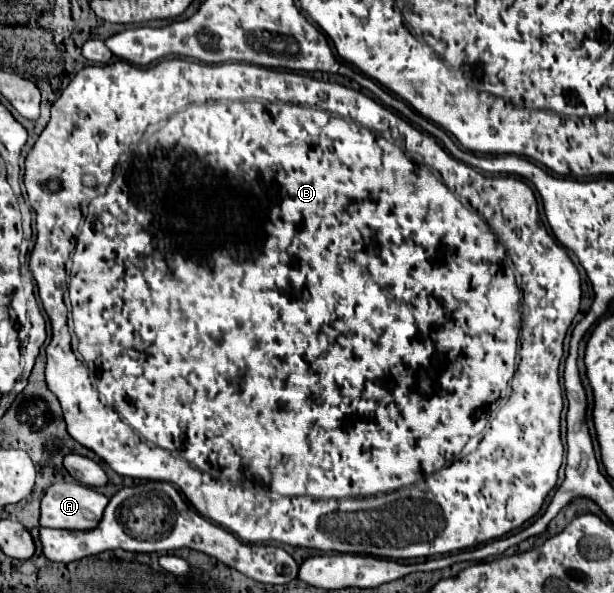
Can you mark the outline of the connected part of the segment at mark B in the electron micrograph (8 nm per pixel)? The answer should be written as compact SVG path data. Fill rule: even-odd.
M118 59L118 61L114 61L114 63L112 63L112 65L90 65L90 67L84 67L84 69L82 69L82 71L80 71L80 73L78 73L78 75L76 75L76 77L74 77L74 79L72 79L72 81L70 81L70 85L68 85L68 87L66 87L66 89L64 89L64 91L62 91L62 95L60 95L60 97L58 97L58 101L56 101L56 103L54 103L54 105L52 105L52 117L50 117L50 121L48 121L48 125L46 125L46 129L44 129L44 131L42 131L42 135L40 135L40 137L38 137L38 141L36 141L36 143L34 143L34 147L32 147L32 149L30 149L30 153L28 153L28 157L26 157L26 169L24 169L24 185L26 185L26 193L28 193L28 201L30 201L30 205L32 205L32 209L34 209L34 211L36 211L36 243L34 243L34 249L32 249L32 253L30 253L30 273L32 273L32 277L34 277L34 281L36 281L36 287L38 287L38 295L40 295L40 301L42 301L42 307L44 307L44 311L46 311L46 313L48 313L48 317L50 317L50 323L52 323L52 341L50 341L50 345L48 345L48 347L46 347L46 355L48 355L48 363L46 363L46 381L48 381L48 389L50 389L50 391L52 391L52 393L54 393L54 395L56 395L56 397L58 397L58 401L60 401L60 405L62 405L62 411L64 411L64 421L66 421L66 427L68 427L68 433L70 433L70 437L72 437L72 439L76 439L76 441L78 441L78 443L80 443L80 445L84 445L84 447L88 447L88 449L90 449L90 451L94 451L94 453L96 453L96 455L98 455L98 457L100 457L100 459L102 459L102 461L106 461L106 465L108 465L108 467L110 467L110 469L114 469L114 471L116 471L116 473L118 473L118 475L126 475L126 477L132 477L132 479L146 479L146 481L168 481L168 483L172 483L172 485L176 485L176 487L180 487L180 489L182 489L182 493L184 493L184 495L186 495L186 497L188 497L188 501L190 501L190 503L192 503L192 505L194 505L194 507L196 507L196 511L198 511L198 513L200 513L200 515L204 515L204 517L206 517L206 519L210 519L210 521L214 521L214 523L218 523L218 525L220 525L220 527L224 527L224 529L226 529L226 531L228 531L228 533L232 533L232 535L236 535L236 537L238 537L238 539L242 539L242 541L246 541L246 543L260 543L260 541L262 541L262 543L284 543L284 545L292 545L292 547L310 547L310 549L320 549L320 551L338 551L338 553L358 553L358 555L374 555L374 557L384 557L384 559L418 559L418 557L432 557L432 555L446 555L446 553L454 553L454 551L462 551L462 549L468 549L468 547L478 547L478 545L482 545L482 543L486 543L486 541L490 541L490 539L498 539L498 537L502 537L502 535L506 535L506 533L508 533L508 531L512 531L512 529L518 529L518 527L520 527L520 525L524 525L524 523L526 523L526 521L528 521L528 519L532 519L532 517L534 517L534 515L536 515L536 513L538 513L538 511L540 511L540 507L542 507L542 503L544 503L544 499L546 499L546 495L548 495L548 493L550 493L550 491L552 491L552 487L554 487L554 485L556 485L556 479L558 479L558 469L560 469L560 466L561 466L561 464L562 464L562 461L563 461L563 457L564 457L564 447L563 447L563 444L562 444L562 439L560 439L560 413L562 413L562 407L564 407L564 393L562 393L562 387L560 387L560 379L558 379L558 367L560 367L560 359L562 359L562 355L564 355L564 337L566 337L566 331L568 331L568 327L570 327L570 323L572 323L572 321L574 321L574 317L576 317L576 313L578 313L578 311L580 311L580 295L582 295L582 291L580 291L580 273L578 273L578 269L576 269L576 265L574 265L574 263L572 263L572 259L570 259L570 257L568 257L568 253L566 253L566 251L564 251L564 249L562 249L562 247L560 247L560 245L558 245L558 243L556 243L556 241L554 241L554 239L552 239L552 237L550 237L550 235L548 235L548 231L546 231L546 227L544 227L544 223L542 223L542 221L540 221L540 215L538 215L538 203L536 203L536 197L534 197L534 193L532 193L532 189L530 189L530 187L528 187L528 185L526 185L526 183L524 183L524 181L520 181L520 179L516 179L516 177L494 177L494 175L490 175L490 177L486 177L486 175L484 175L484 173L480 173L480 171L476 171L476 169L474 169L474 167L468 167L468 165L466 165L466 163L462 163L462 161L458 161L458 159L454 159L454 157L450 157L450 155L448 155L448 152L447 152L447 151L446 151L446 150L445 150L445 149L444 149L444 148L443 148L443 147L442 147L442 146L441 146L441 145L438 145L438 143L436 143L436 138L435 138L435 137L432 137L432 136L431 136L431 135L430 135L430 134L428 134L428 133L420 133L420 131L418 131L418 129L414 129L414 127L412 127L412 125L410 125L410 123L406 123L406 121L404 121L404 119L402 119L402 117L400 117L400 115L398 115L398 113L394 113L394 111L390 111L390 109L388 109L388 107L384 107L384 105L380 105L380 103L376 103L376 101L374 101L374 99L370 99L370 97L366 97L366 95L364 95L364 93L360 93L360 91L354 91L354 89L351 89L351 88L348 88L348 87L345 87L345 86L342 86L342 85L340 85L340 84L338 84L338 83L332 83L332 82L328 82L328 81L323 81L323 80L317 80L317 79L313 79L313 78L312 78L312 77L311 77L311 76L309 76L309 75L304 75L304 74L300 74L300 73L298 73L298 72L292 72L292 71L272 71L272 69L266 69L266 67L258 67L258 65L248 65L248 63L224 63L224 65L204 65L204 63L196 63L196 61L182 61L182 59L172 59L172 61L162 61L162 63L160 63L160 65L156 65L156 67L150 67L150 69L140 69L140 67L134 67L134 65L130 65L130 63L126 63L126 61L120 61L120 59ZM84 175L92 175L92 177L96 177L96 181L98 181L98 185L96 185L96 187L94 187L94 189L90 189L90 187L84 187L84 183L82 183L82 177L84 177ZM88 199L90 199L90 205L88 205L88 217L86 217L86 221L84 221L84 223L82 223L82 227L80 227L80 217L82 217L82 205L84 205L84 201L88 201ZM76 241L78 241L78 245L82 245L82 251L86 251L86 249L88 249L88 251L90 251L90 249L92 249L92 245L94 245L94 249L92 249L92 251L94 251L94 275L92 275L92 277L88 277L88 275L84 275L84 273L80 273L80 267L76 267L76 263L74 263L74 265L72 265L72 271L70 271L70 277L68 277L68 275L66 275L66 261L68 261L68 259L70 259L70 253L72 253L72 251L74 251L74 245L76 245ZM66 277L68 277L68 297L70 297L70 305L72 305L72 317L74 317L74 333L76 333L76 335L78 335L78 337L82 337L82 339L80 339L80 341L82 341L82 343L80 343L80 347L78 347L78 349L80 349L80 353L82 353L82 359L84 359L84 361L80 361L80 359L76 359L76 355L74 355L74 351L72 351L72 345L70 345L70 331L68 331L68 325L66 325L66 303L64 303L64 283L66 283ZM508 381L510 381L510 391L512 391L512 397L506 397L506 405L502 405L502 409L498 409L498 413L494 413L494 417L490 417L490 411L492 411L492 405L494 405L494 401L498 401L498 399L500 399L500 393L502 393L502 391L504 391L504 389L506 389L506 385L508 385ZM480 433L482 433L482 437L478 437L478 439L476 439L476 441L478 441L478 445L476 445L476 447L474 447L474 449L466 449L466 455L464 455L464 457L460 457L460 453L462 453L462 451L464 451L464 447L466 447L466 443L468 443L468 441L470 441L470 439L472 439L472 437L476 437L476 435L480 435Z

